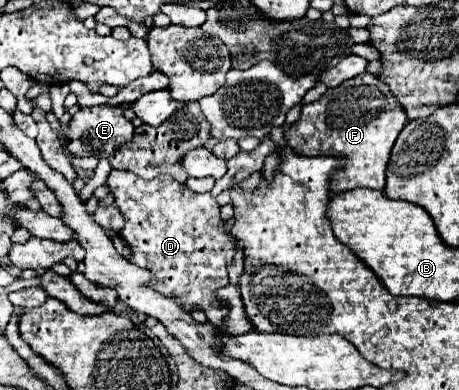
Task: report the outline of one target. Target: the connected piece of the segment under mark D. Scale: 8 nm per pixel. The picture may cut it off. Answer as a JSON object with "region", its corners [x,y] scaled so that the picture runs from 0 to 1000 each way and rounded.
{"region":[[[242,436],[233,472],[237,472],[242,492],[251,497],[255,538],[264,538],[264,549],[272,559],[272,579],[259,600],[268,605],[268,615],[277,621],[277,631],[285,641],[281,672],[329,697],[329,723],[325,723],[329,738],[346,744],[359,759],[386,764],[386,779],[412,805],[420,795],[447,800],[451,826],[468,841],[481,841],[490,826],[490,805],[499,805],[499,785],[490,785],[490,774],[481,774],[481,764],[473,764],[473,744],[499,728],[495,682],[508,672],[512,636],[508,636],[508,621],[499,615],[499,605],[490,600],[473,513],[455,492],[429,497],[429,492],[412,487],[403,472],[394,472],[381,456],[368,456],[359,446],[351,456],[312,462],[290,441]]]}

